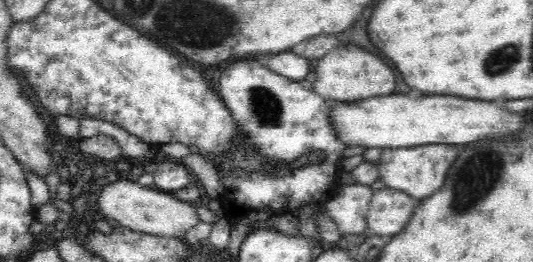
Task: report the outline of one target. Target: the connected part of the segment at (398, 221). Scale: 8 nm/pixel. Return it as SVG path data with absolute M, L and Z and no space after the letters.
M387 186L374 191L366 215L368 231L381 236L399 233L411 219L417 201L405 192L387 189Z

